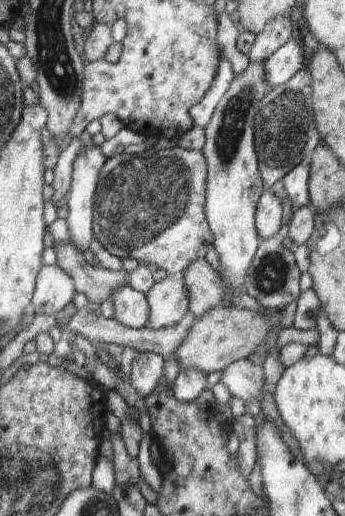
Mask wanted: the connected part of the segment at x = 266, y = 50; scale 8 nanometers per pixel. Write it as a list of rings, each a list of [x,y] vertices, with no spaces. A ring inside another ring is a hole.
[[[277,16],[256,35],[255,42],[248,56],[253,62],[265,62],[275,50],[281,48],[291,36],[290,16]]]

